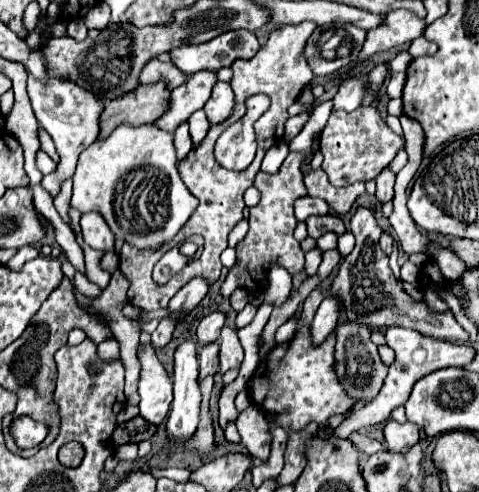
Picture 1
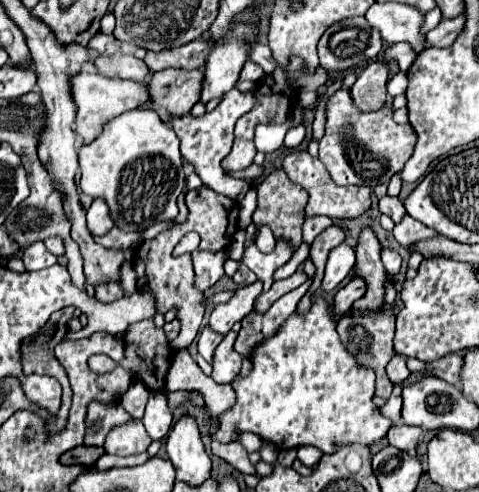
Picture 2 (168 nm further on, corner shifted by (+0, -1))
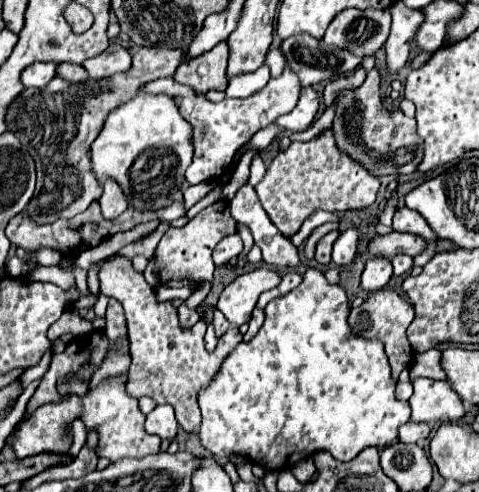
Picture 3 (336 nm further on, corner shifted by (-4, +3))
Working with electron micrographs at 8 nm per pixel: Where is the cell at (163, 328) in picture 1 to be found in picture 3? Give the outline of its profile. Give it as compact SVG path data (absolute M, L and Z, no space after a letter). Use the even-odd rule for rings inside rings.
M180 305L180 307L178 307L178 319L180 319L180 327L182 327L182 329L192 327L194 323L200 321L198 313L196 313L194 309L188 309L186 305Z

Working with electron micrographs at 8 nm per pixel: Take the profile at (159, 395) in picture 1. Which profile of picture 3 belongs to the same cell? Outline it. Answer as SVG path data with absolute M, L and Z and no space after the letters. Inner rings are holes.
M156 405L154 411L146 415L146 431L162 439L176 437L178 423L174 419L174 409L170 405Z

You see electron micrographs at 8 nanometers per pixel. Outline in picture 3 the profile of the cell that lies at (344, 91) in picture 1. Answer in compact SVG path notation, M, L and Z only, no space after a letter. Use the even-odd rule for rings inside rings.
M396 1L396 5L390 7L390 13L392 13L392 29L384 45L388 75L400 71L406 65L412 37L416 33L416 27L422 23L422 13L418 9L408 9L402 1Z

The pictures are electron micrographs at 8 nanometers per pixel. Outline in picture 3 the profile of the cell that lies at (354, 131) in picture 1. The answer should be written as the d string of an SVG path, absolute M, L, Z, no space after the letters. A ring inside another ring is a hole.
M372 69L364 83L356 89L342 89L334 97L334 123L332 133L336 147L352 157L352 161L364 165L374 177L384 175L408 175L422 159L422 141L416 133L416 121L406 117L400 107L386 109L380 103L380 73Z

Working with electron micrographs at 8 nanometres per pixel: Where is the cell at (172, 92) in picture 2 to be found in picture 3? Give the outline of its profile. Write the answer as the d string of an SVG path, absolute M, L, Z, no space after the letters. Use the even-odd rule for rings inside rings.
M218 43L212 51L202 53L192 61L184 61L176 69L174 81L188 85L198 95L206 95L210 89L224 91L228 85L226 61L228 61L228 45Z

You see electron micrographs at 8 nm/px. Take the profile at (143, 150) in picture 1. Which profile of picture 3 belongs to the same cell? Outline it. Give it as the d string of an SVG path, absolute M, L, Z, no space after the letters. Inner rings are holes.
M138 93L128 103L116 107L90 147L96 179L104 181L110 177L104 181L104 191L98 199L102 215L116 219L128 205L132 209L162 209L172 201L182 201L184 173L192 161L192 153L192 125L178 113L172 97Z

